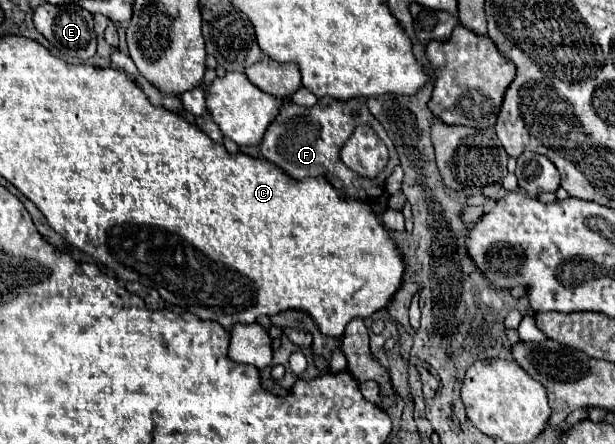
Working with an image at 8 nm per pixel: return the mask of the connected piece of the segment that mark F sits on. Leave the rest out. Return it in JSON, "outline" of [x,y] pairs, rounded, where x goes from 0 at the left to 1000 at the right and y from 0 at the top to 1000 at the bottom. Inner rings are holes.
{"outline":[[[463,221],[457,243],[454,243],[454,257],[444,266],[437,288],[431,293],[431,306],[421,324],[424,347],[437,365],[444,365],[457,383],[463,383],[470,396],[476,396],[480,405],[493,405],[499,396],[532,396],[532,405],[545,423],[561,428],[567,441],[580,441],[587,450],[610,455],[626,432],[626,405],[639,387],[639,378],[649,369],[649,351],[646,351],[646,338],[642,338],[639,320],[633,315],[626,288],[610,270],[610,261],[600,257],[600,270],[593,270],[593,243],[590,239],[593,234],[587,225],[541,230],[541,221],[519,221],[512,239],[496,243],[496,239],[486,239],[476,225]],[[593,275],[600,275],[600,284],[620,306],[620,315],[633,333],[633,365],[613,401],[590,401],[590,396],[577,392],[551,356],[551,342],[554,342],[558,324],[567,315],[567,306],[574,302],[574,293],[584,279],[593,279]]]}

